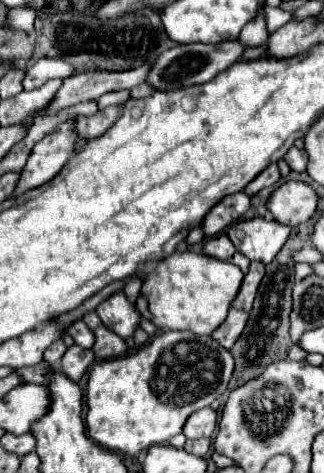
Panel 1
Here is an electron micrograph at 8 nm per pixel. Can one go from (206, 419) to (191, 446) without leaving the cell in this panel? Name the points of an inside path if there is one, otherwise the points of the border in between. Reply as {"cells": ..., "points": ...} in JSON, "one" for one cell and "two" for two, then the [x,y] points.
{"cells":"two","points":[[188,439],[198,440],[201,438],[208,438],[210,440],[213,440]]}

